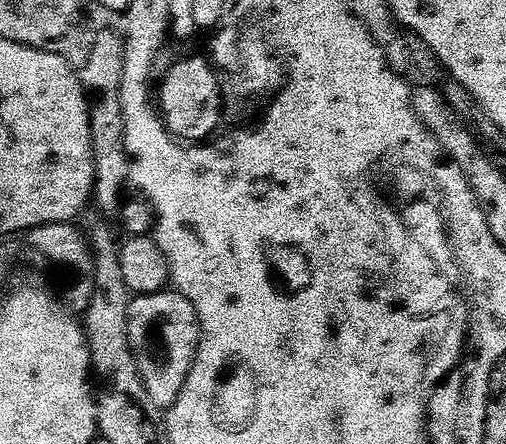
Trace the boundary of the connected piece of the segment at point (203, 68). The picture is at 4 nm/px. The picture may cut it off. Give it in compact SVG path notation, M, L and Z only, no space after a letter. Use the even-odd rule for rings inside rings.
M179 33L171 41L171 49L151 49L151 61L147 61L147 79L159 79L163 73L163 103L173 129L191 141L199 141L201 135L215 129L227 111L223 77L215 77L219 69L203 61L203 41L207 41L203 33ZM183 45L191 45L191 49L183 49ZM195 45L199 45L199 53L195 53Z

